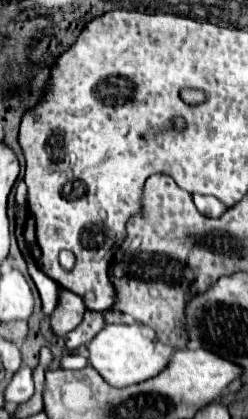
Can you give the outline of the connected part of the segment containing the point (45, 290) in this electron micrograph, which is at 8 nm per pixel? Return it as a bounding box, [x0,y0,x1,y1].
[24,256,62,316]

